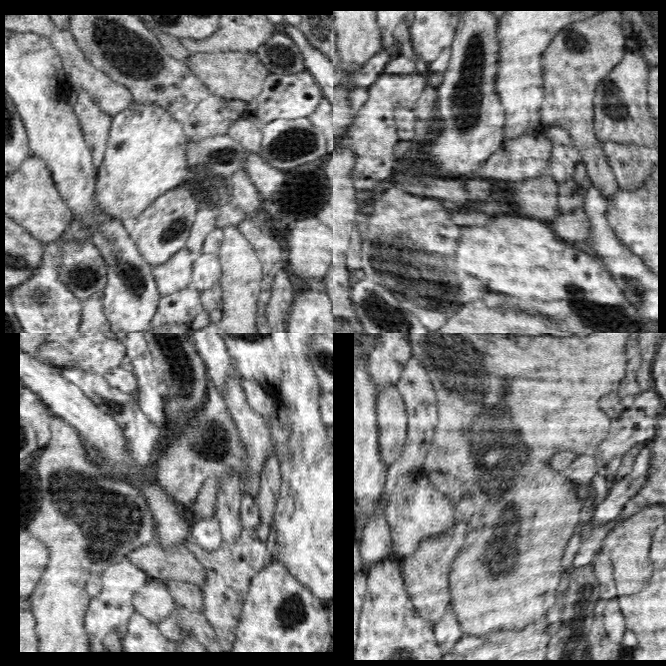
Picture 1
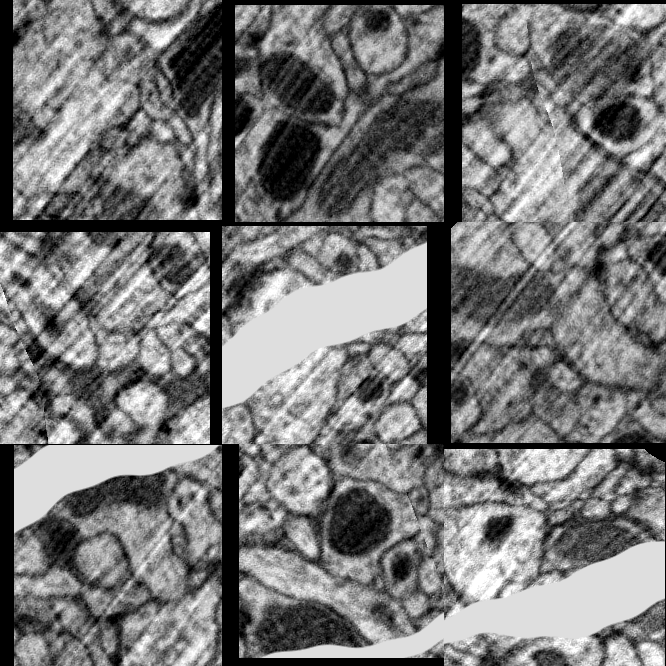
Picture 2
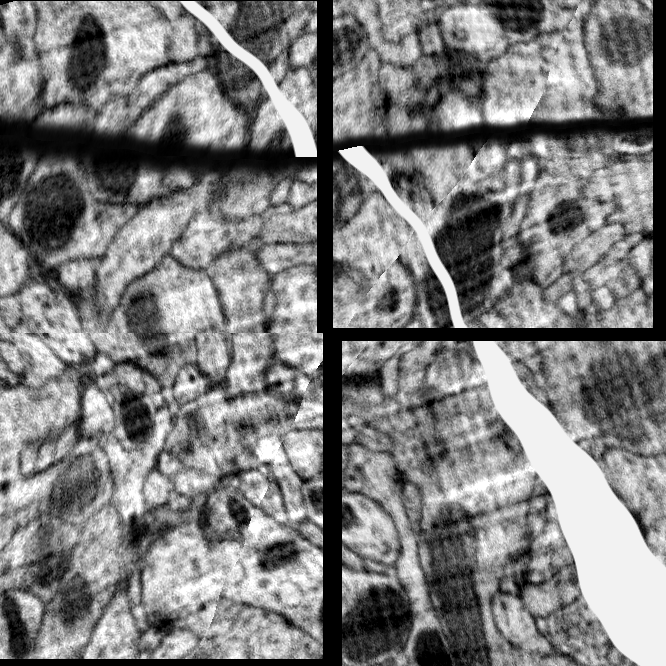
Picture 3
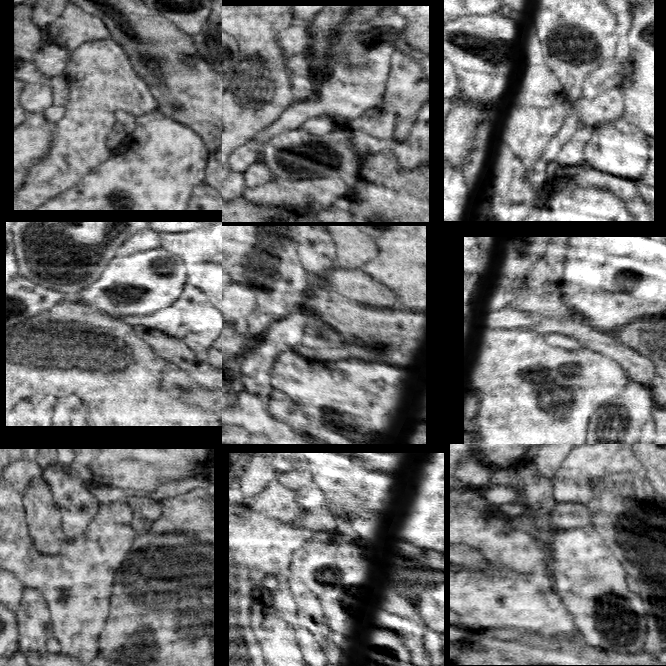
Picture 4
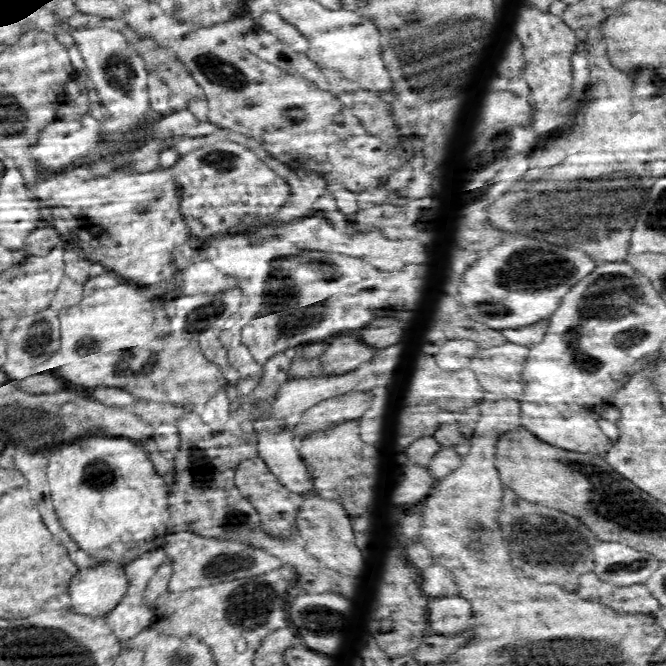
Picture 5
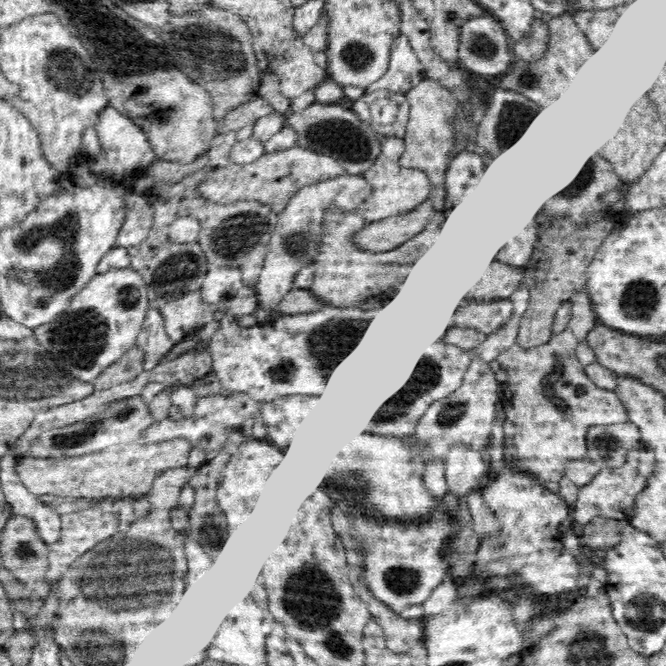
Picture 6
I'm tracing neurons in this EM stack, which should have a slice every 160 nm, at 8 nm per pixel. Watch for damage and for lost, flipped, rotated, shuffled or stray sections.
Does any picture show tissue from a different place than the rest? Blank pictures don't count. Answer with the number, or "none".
none

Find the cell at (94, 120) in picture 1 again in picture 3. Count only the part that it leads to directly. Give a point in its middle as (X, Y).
(177, 642)

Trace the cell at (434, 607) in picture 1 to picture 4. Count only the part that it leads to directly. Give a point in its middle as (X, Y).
(78, 586)

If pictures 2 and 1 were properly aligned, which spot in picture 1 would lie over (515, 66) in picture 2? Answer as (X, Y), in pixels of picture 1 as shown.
(366, 193)

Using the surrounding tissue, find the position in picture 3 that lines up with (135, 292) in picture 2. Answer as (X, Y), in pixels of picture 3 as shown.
(351, 93)

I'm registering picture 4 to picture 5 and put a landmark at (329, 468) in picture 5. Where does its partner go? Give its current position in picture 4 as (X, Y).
(417, 232)

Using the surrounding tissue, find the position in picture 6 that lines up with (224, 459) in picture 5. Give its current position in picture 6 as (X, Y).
(522, 271)

